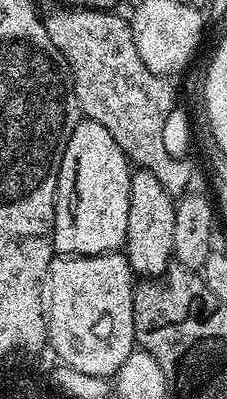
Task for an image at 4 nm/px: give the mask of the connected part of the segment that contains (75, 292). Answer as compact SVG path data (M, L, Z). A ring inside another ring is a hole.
M123 252L52 257L48 272L47 342L55 349L62 365L105 379L119 373L121 364L125 364L125 360L137 346L133 332L133 296L136 283L131 282L131 278L133 279L133 271L127 263L126 253Z

